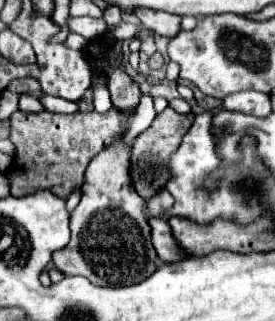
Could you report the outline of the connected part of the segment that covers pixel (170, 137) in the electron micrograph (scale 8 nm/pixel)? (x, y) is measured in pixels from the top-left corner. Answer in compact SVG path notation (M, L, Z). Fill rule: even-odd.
M166 108L164 112L156 114L152 126L134 140L134 144L132 144L134 162L132 162L130 170L132 170L134 188L144 196L144 200L148 200L150 194L154 194L154 190L164 188L166 178L170 178L170 174L166 174L166 162L168 162L170 154L178 148L178 142L180 142L182 134L190 128L192 120L194 120L194 114L178 114L172 108Z

